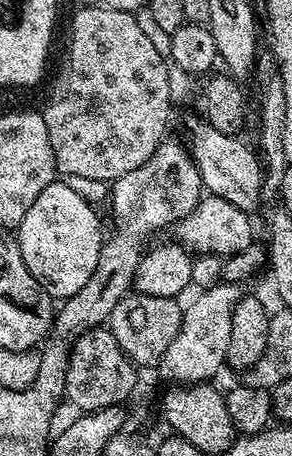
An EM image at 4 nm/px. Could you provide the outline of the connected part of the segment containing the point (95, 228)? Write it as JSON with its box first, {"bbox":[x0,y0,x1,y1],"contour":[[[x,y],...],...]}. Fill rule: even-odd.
{"bbox":[17,181,105,301],"contour":[[[56,181],[41,189],[41,197],[37,197],[33,205],[29,205],[29,213],[25,213],[17,228],[17,246],[29,273],[33,273],[41,289],[48,291],[55,301],[73,297],[73,293],[77,293],[77,289],[81,289],[81,285],[85,285],[85,281],[93,277],[93,269],[97,269],[97,257],[101,257],[105,242],[105,227],[103,231],[103,223],[99,220],[98,213],[91,208],[90,201],[81,192],[74,191],[69,184],[71,183],[67,181]]]}

